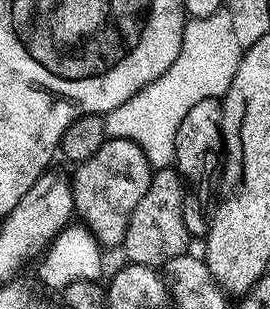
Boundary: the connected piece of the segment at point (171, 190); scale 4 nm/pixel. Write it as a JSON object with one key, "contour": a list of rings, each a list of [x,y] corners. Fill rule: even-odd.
{"contour":[[[175,168],[153,172],[150,187],[146,187],[146,195],[142,195],[138,207],[134,207],[126,227],[122,252],[131,264],[164,267],[170,259],[180,257],[189,248],[190,238],[182,219],[185,188],[184,178]]]}

